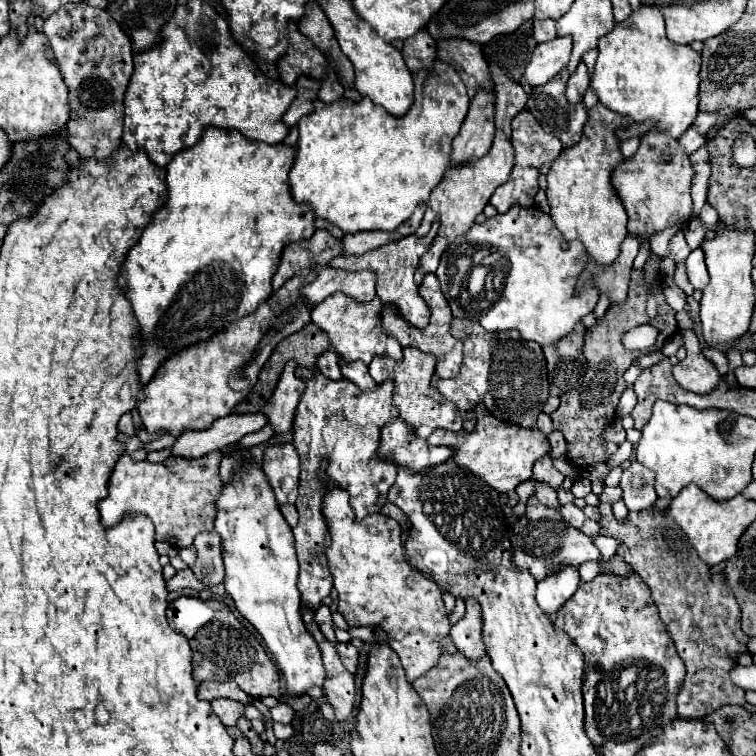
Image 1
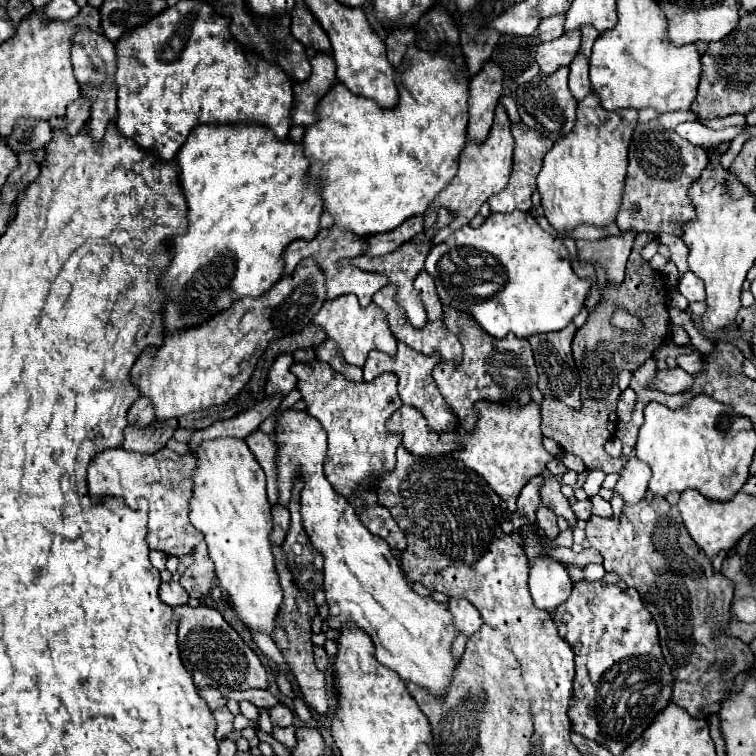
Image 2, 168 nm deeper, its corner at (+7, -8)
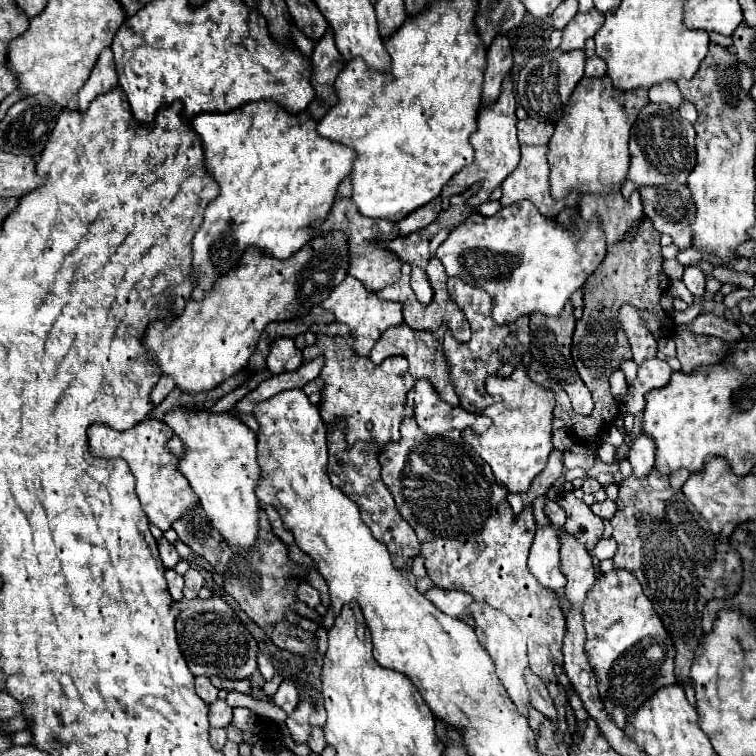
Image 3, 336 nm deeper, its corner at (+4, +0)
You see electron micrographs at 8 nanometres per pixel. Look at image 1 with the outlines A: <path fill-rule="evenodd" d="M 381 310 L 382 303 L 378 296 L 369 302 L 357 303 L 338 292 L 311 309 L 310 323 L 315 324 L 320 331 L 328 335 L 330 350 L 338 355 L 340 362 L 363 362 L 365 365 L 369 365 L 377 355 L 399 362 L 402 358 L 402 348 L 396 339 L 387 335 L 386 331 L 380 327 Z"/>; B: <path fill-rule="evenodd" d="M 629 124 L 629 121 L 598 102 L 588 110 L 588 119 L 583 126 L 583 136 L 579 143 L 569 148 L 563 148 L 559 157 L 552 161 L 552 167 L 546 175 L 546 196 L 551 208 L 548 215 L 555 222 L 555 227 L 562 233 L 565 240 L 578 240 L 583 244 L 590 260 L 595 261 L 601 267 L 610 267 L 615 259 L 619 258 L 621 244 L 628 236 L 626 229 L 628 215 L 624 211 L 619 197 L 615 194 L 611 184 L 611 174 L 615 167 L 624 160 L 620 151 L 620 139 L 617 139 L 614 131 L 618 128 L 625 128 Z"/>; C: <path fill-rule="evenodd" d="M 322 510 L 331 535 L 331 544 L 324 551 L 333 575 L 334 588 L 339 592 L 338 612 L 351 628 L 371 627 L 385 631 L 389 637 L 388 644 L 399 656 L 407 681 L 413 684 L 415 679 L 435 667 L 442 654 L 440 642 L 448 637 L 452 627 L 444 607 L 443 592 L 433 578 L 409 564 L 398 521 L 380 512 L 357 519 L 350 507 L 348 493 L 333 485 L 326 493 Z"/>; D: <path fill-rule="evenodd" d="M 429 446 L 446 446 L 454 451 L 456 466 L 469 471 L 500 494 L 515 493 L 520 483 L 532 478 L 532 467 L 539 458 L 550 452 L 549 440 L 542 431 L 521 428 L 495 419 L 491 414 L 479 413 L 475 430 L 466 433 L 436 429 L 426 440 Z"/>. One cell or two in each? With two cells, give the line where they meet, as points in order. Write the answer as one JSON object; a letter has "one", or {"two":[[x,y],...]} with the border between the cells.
{"A":"one","B":"one","C":"one","D":"one"}

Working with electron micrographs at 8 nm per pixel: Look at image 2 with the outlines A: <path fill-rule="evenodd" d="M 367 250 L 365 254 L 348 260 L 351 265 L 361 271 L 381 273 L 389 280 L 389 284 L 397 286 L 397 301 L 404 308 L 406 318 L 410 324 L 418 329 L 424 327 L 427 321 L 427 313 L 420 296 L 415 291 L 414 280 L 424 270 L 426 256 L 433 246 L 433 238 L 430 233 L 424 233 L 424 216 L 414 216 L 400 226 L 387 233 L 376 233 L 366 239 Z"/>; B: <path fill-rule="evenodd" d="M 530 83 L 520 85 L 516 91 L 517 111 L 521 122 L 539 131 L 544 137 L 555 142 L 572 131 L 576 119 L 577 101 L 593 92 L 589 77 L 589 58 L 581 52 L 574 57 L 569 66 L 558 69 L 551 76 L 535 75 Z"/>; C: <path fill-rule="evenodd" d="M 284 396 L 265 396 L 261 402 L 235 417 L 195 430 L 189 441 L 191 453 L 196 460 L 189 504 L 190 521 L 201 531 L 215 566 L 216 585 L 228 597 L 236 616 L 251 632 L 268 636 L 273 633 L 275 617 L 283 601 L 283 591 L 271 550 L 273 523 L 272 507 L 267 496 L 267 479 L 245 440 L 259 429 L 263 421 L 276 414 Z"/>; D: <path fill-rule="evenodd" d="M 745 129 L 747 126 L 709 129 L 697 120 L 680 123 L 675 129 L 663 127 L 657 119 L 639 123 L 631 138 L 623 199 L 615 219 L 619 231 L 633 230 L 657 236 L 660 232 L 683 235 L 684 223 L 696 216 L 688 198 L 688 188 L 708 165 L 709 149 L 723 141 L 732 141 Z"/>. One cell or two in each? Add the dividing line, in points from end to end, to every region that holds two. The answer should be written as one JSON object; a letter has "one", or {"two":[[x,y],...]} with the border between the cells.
{"A":{"two":[[423,231],[421,230],[402,245],[378,257],[364,254]]},"B":{"two":[[569,66],[568,87],[576,101]]},"C":{"two":[[244,440],[236,437],[211,438],[203,441],[191,450]]},"D":{"two":[[675,129],[682,137],[702,146],[707,151]]}}

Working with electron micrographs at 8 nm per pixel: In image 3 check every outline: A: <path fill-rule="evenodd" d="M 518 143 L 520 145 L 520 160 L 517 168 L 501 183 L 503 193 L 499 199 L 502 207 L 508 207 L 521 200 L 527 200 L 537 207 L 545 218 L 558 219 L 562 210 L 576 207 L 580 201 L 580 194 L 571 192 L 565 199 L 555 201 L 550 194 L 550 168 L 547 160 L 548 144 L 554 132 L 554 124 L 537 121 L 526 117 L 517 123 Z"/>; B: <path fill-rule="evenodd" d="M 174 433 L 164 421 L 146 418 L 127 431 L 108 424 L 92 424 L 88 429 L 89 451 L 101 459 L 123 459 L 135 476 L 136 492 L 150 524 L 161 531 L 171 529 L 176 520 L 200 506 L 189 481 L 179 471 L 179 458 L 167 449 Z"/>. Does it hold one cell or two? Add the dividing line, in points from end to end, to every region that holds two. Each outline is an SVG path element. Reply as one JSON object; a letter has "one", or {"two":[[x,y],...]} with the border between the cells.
{"A":"one","B":"one"}

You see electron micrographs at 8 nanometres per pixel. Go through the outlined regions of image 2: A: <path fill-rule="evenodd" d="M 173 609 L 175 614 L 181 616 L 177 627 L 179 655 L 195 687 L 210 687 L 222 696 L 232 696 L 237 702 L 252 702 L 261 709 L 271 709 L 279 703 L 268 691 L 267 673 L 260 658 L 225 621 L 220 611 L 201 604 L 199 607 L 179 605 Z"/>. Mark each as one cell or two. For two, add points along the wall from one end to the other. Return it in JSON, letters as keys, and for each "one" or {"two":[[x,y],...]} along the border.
{"A":{"two":[[266,688],[254,687],[245,690],[235,690],[231,695]]}}

